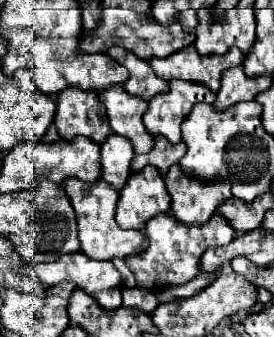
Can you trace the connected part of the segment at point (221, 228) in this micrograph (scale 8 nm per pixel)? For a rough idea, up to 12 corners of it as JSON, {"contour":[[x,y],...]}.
{"contour":[[171,212],[147,222],[149,248],[125,264],[155,292],[199,274],[209,246],[235,230],[221,214],[181,226]]}

